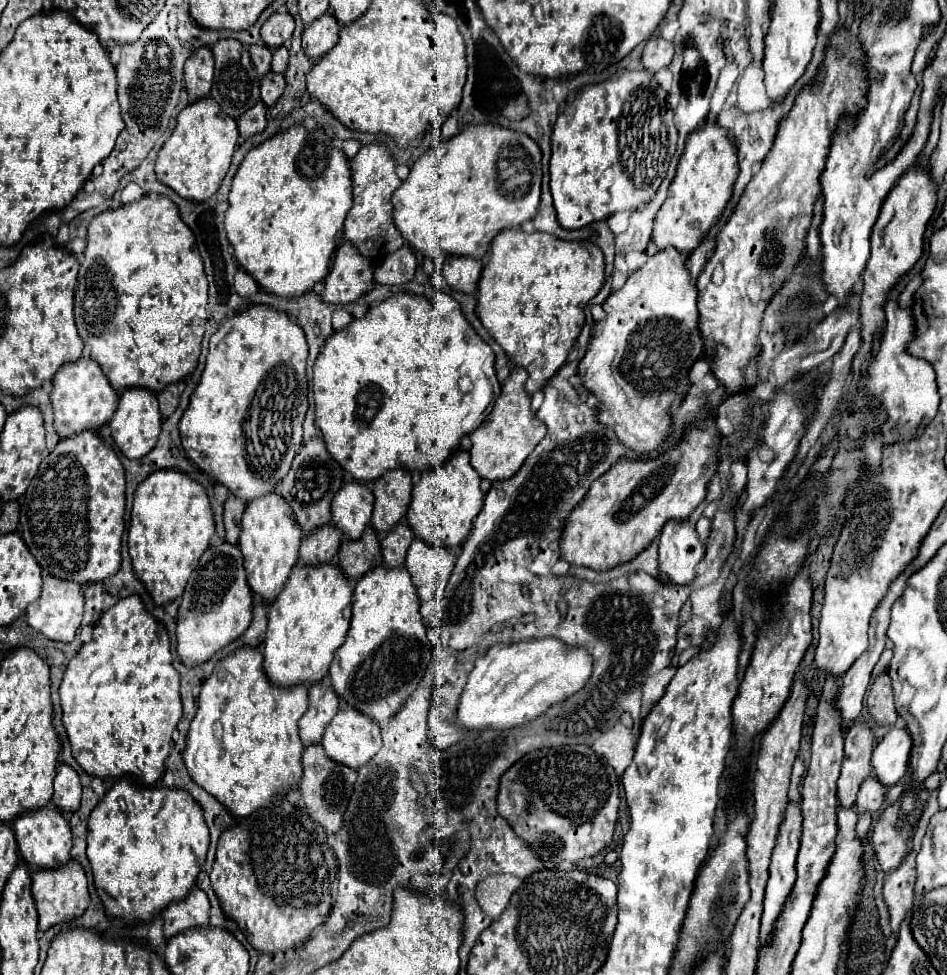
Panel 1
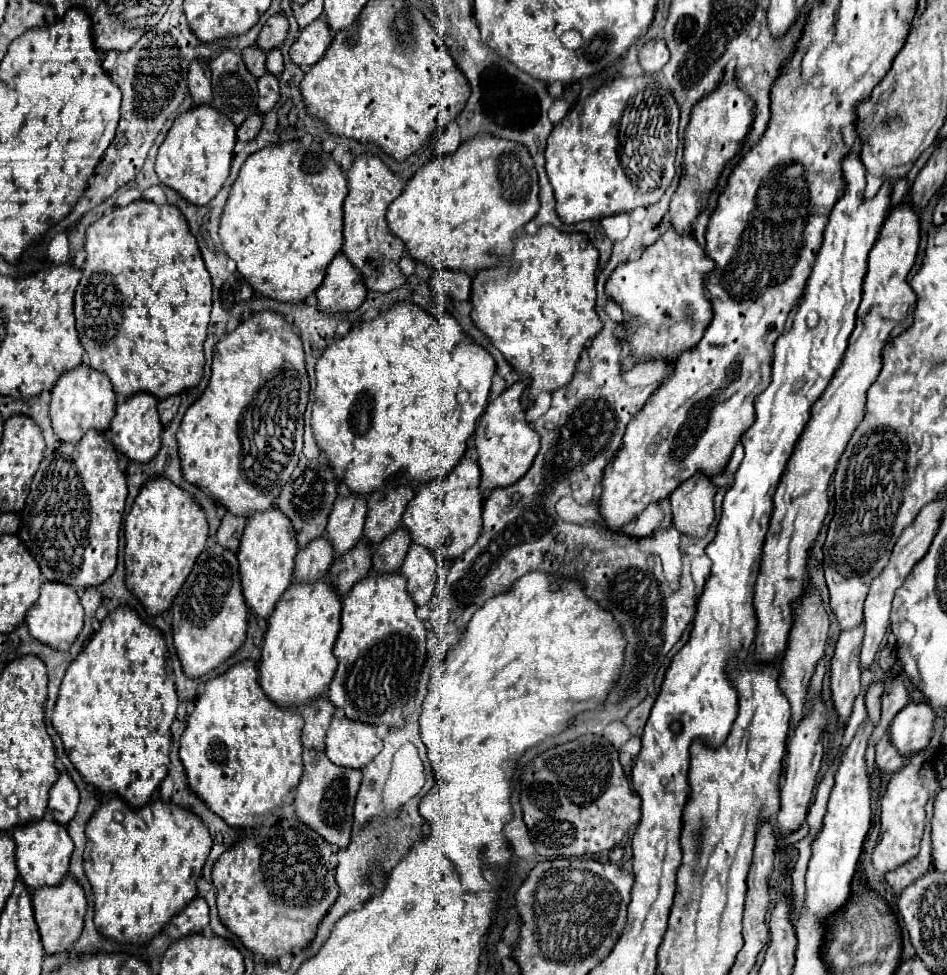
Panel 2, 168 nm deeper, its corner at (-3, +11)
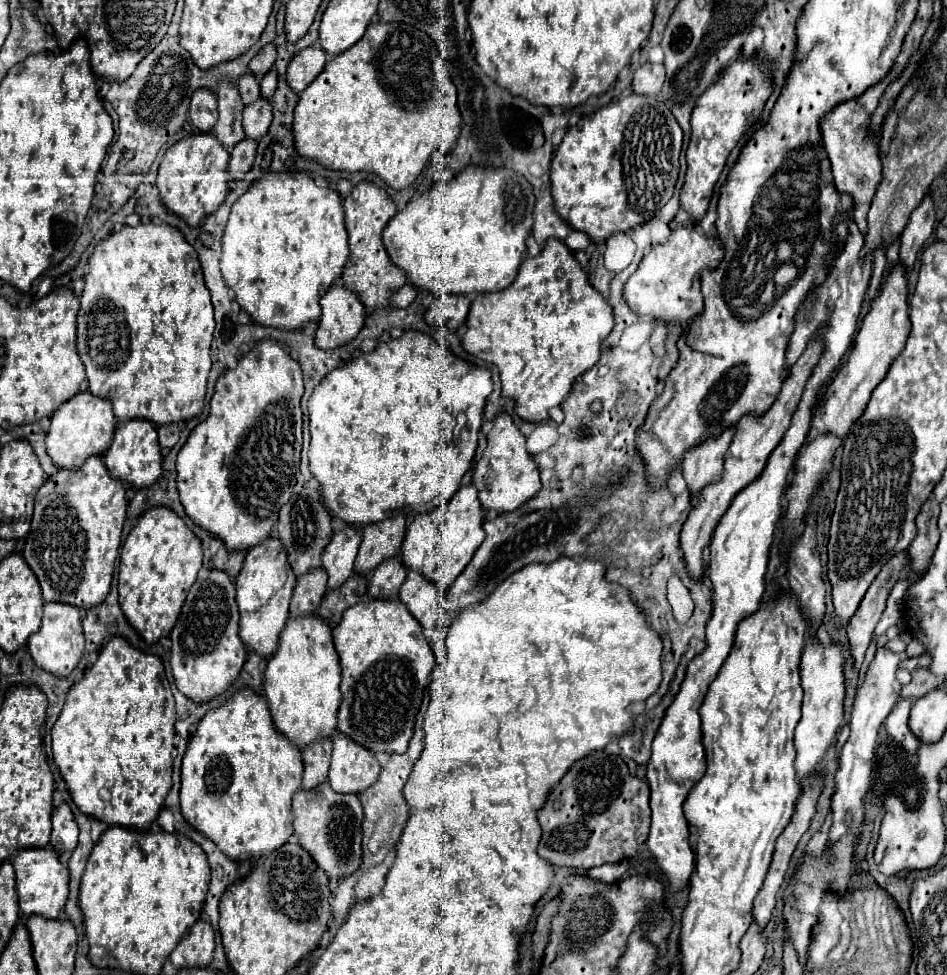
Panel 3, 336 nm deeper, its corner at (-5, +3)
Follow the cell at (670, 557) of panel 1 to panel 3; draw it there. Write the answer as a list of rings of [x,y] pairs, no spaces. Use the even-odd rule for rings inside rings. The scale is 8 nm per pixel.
[[[725,430],[717,438],[709,438],[697,448],[691,448],[683,458],[683,478],[687,482],[687,490],[695,500],[699,492],[719,480],[723,476],[723,454],[727,452],[735,430]]]

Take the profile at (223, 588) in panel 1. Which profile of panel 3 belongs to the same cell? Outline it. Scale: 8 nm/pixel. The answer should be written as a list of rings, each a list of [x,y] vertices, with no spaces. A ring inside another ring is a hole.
[[[203,570],[187,592],[183,610],[177,618],[175,628],[171,630],[171,670],[175,676],[177,688],[195,702],[207,702],[213,696],[221,694],[239,674],[245,664],[247,648],[239,636],[239,610],[235,602],[235,580],[227,578],[225,572],[219,570]]]

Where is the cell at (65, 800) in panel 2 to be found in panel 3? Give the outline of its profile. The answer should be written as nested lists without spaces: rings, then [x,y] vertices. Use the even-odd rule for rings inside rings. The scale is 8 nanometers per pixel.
[[[61,802],[61,806],[57,806],[53,810],[51,816],[53,822],[53,830],[51,830],[51,846],[59,852],[59,854],[67,854],[77,846],[77,836],[79,836],[79,828],[75,822],[75,816],[69,808],[67,802]]]

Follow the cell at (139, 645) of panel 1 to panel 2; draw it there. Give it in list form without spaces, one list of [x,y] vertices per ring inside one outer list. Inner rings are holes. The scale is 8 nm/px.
[[[127,606],[117,608],[107,614],[99,632],[95,632],[93,640],[89,640],[77,660],[67,668],[51,718],[71,764],[83,776],[85,784],[103,796],[113,794],[123,798],[131,808],[141,808],[151,802],[169,768],[169,728],[177,712],[177,692],[173,674],[165,666],[165,654],[167,646],[159,630],[147,626],[135,610]]]

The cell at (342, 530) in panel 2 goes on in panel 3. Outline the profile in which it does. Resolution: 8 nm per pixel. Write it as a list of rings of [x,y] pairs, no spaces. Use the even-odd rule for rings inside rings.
[[[345,524],[341,532],[335,532],[329,546],[323,550],[321,566],[329,574],[329,588],[341,586],[353,572],[357,550],[361,544],[361,532]]]

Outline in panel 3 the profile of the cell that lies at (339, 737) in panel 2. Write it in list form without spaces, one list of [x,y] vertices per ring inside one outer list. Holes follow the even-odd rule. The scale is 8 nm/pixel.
[[[349,736],[333,740],[333,754],[329,764],[329,784],[335,792],[363,792],[377,780],[381,766],[373,752],[367,752],[361,744],[355,744]]]

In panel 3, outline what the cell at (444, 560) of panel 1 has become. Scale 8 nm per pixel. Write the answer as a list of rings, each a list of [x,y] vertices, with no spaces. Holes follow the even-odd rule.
[[[409,570],[407,580],[399,590],[399,600],[409,608],[409,612],[419,620],[423,628],[431,628],[439,620],[441,608],[437,604],[435,592],[437,586],[417,570]]]

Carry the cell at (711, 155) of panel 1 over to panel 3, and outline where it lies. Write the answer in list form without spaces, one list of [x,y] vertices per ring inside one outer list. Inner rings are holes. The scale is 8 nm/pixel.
[[[739,58],[731,62],[725,72],[719,76],[707,92],[703,92],[693,108],[691,114],[691,140],[687,148],[687,174],[685,184],[681,188],[681,208],[699,222],[709,206],[709,200],[713,196],[713,188],[721,176],[721,170],[725,168],[725,162],[729,158],[729,152],[737,146],[743,132],[749,128],[749,120],[755,112],[755,106],[765,106],[767,98],[771,94],[771,82],[769,72],[759,64],[759,60],[753,58]]]

